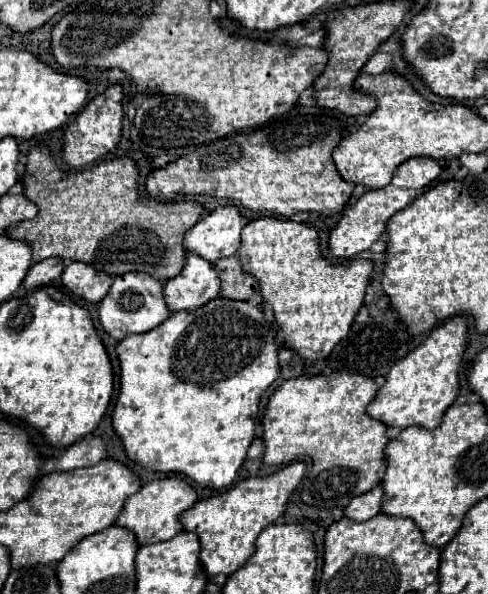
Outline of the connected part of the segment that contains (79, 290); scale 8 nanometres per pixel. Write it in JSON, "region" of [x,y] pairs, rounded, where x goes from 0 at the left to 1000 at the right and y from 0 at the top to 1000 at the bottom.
{"region":[[[141,441],[125,461],[125,478],[154,495],[158,502],[199,512],[211,505],[227,481],[232,468],[223,461],[211,461],[170,441]]]}

